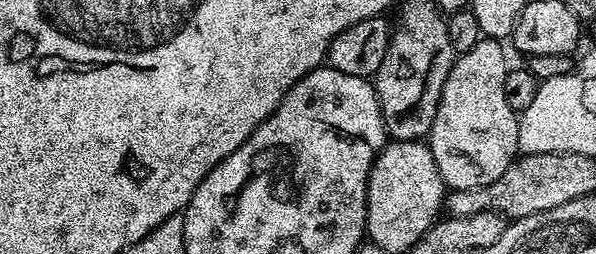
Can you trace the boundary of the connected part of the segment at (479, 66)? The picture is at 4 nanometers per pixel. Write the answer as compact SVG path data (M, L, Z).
M479 39L472 49L455 58L448 81L444 81L444 93L430 126L428 146L447 188L459 191L492 185L519 154L518 115L504 98L508 64L502 47L505 46L499 40Z

